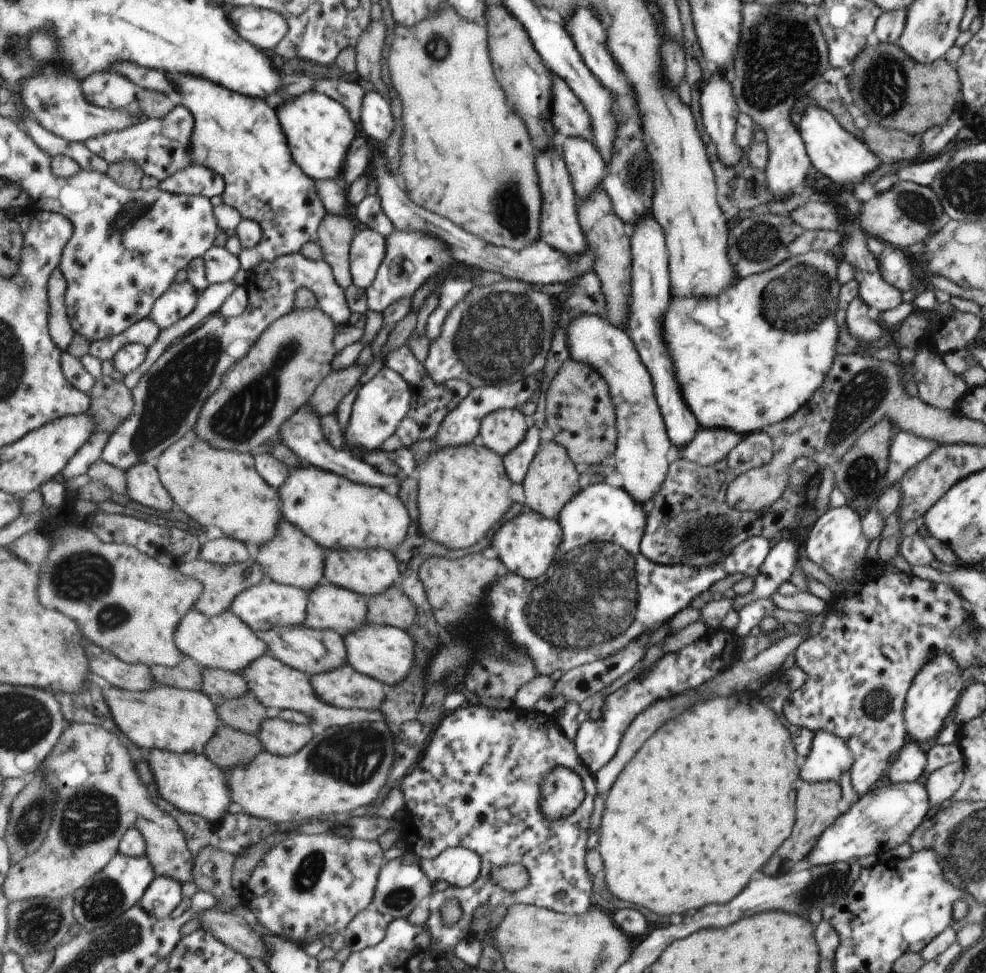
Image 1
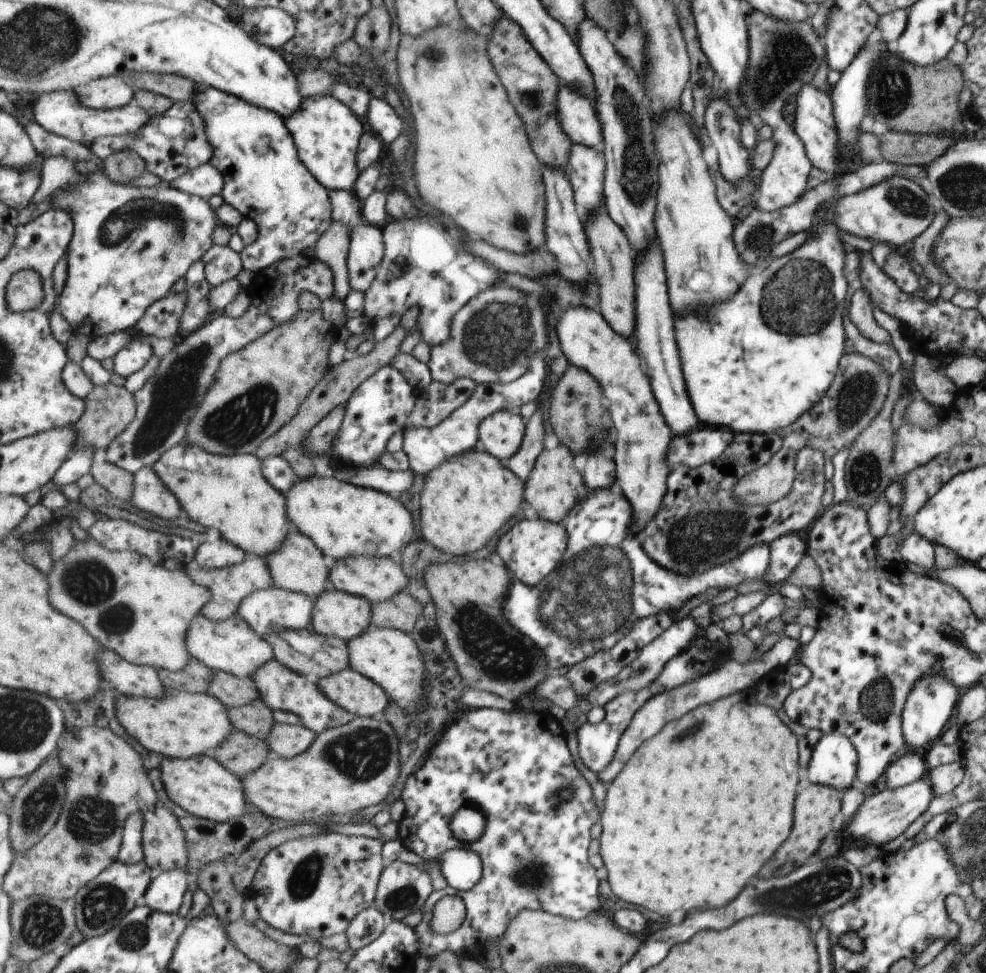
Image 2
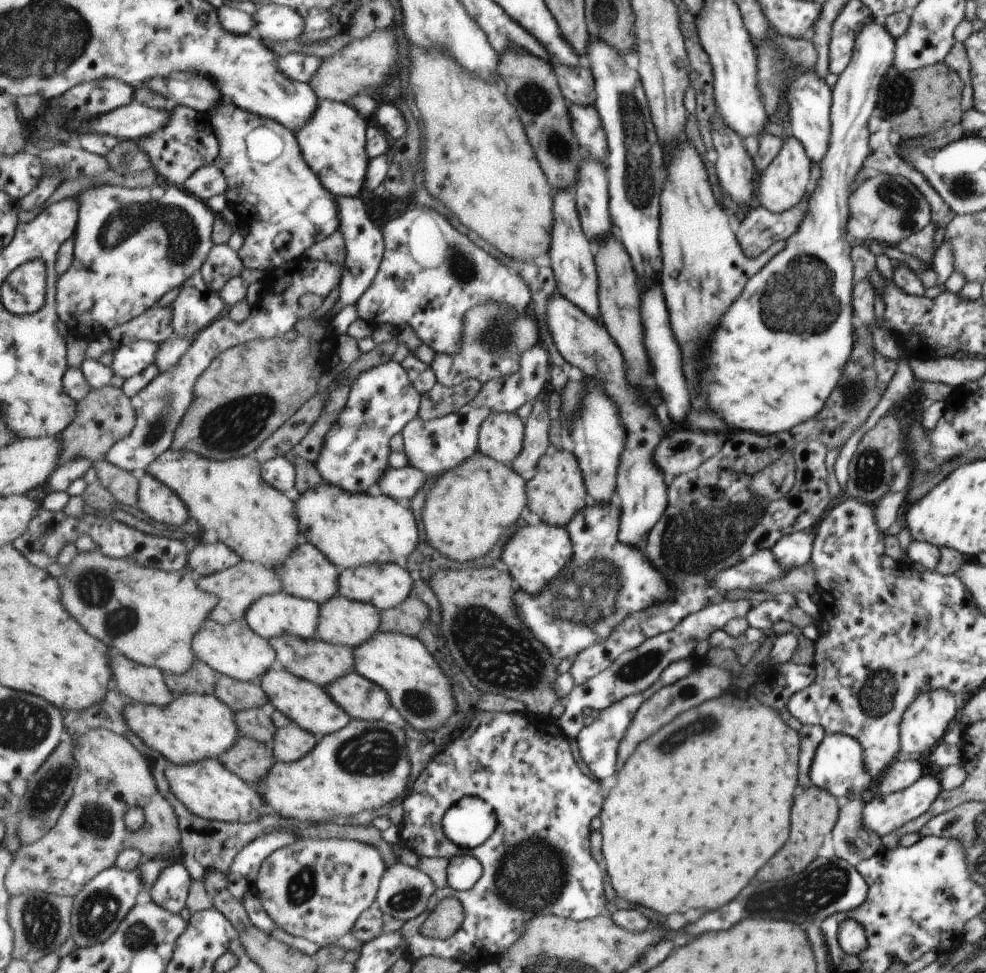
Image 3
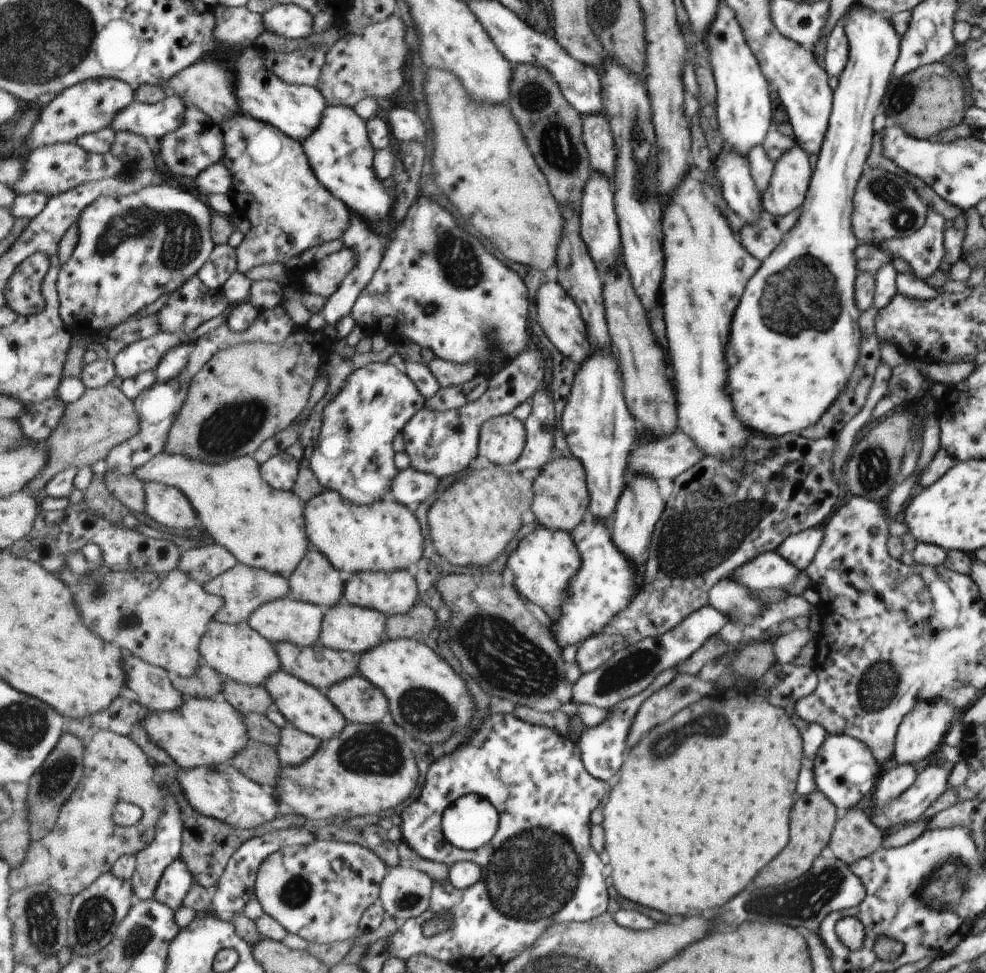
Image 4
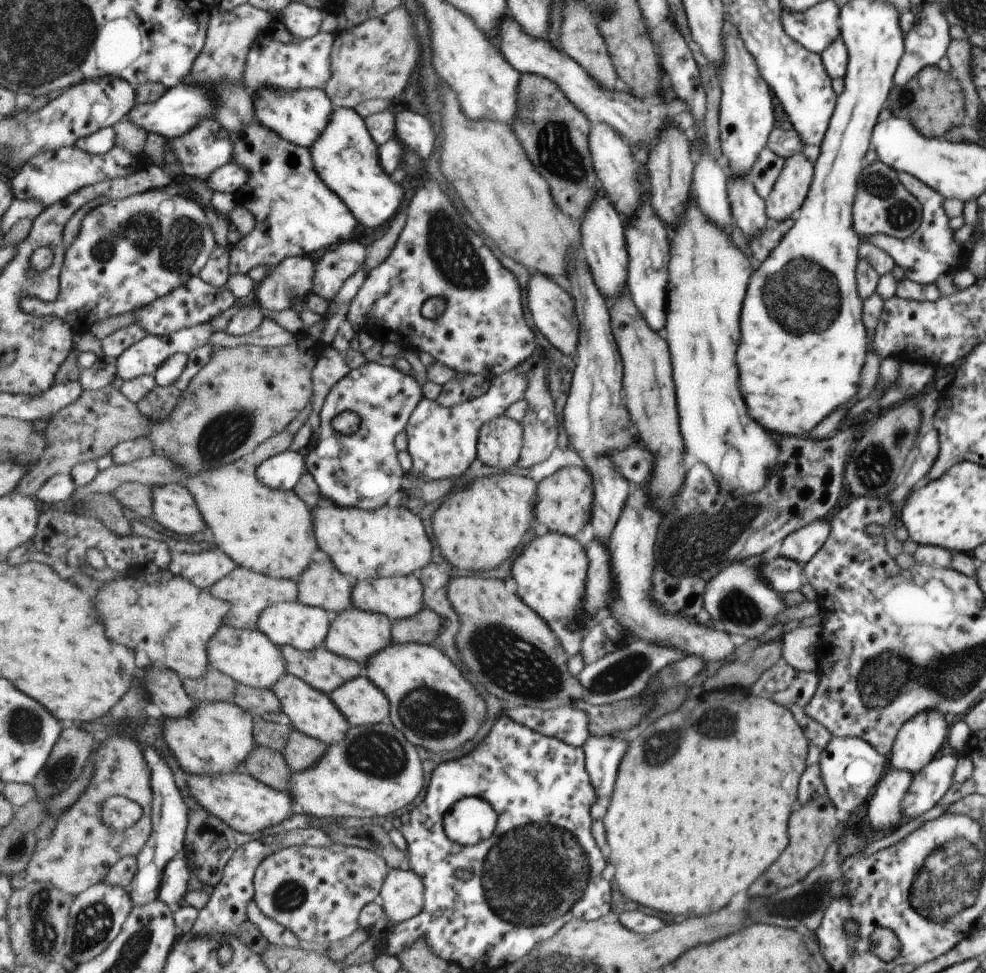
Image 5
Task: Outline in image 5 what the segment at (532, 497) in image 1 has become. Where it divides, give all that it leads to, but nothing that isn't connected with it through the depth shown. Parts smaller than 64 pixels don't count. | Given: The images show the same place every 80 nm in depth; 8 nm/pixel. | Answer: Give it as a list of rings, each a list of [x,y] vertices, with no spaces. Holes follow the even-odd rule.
[[[579,466],[560,467],[552,475],[538,484],[536,518],[545,524],[549,531],[575,536],[583,524],[590,520],[589,510],[593,508],[594,496],[591,496],[591,476]]]

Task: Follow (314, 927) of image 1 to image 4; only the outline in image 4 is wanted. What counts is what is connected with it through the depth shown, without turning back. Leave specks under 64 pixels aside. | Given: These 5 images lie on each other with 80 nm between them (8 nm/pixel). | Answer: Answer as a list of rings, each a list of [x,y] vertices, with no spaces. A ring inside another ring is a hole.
[[[317,839],[309,846],[299,845],[274,852],[263,864],[256,880],[256,898],[263,908],[288,931],[311,944],[328,945],[359,935],[362,916],[380,900],[383,880],[390,873],[388,865],[373,850],[360,844]]]

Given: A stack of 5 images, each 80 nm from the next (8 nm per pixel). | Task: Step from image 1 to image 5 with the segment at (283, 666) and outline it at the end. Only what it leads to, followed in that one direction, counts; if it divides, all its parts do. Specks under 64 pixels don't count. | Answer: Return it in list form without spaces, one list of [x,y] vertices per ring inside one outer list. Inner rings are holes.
[[[289,672],[281,677],[271,690],[280,698],[282,712],[291,720],[293,727],[313,738],[326,742],[328,745],[341,742],[345,738],[351,724],[329,694],[317,690],[305,682],[305,679],[295,677]]]

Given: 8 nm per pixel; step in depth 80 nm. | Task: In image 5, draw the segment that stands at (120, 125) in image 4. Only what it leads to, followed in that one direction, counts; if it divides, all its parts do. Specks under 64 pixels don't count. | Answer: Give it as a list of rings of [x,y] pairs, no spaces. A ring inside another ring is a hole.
[[[181,82],[174,86],[157,102],[141,103],[134,106],[128,114],[128,119],[139,128],[145,129],[148,133],[153,132],[165,137],[167,140],[177,138],[190,130],[193,130],[203,117],[214,118],[214,99],[212,91]]]

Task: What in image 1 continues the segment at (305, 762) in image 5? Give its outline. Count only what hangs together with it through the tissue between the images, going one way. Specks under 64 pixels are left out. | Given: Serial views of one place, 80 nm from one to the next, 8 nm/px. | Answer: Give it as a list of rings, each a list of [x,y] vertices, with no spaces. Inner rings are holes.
[[[279,716],[266,718],[258,732],[264,748],[282,757],[298,753],[314,740],[314,736],[309,725],[292,723]]]

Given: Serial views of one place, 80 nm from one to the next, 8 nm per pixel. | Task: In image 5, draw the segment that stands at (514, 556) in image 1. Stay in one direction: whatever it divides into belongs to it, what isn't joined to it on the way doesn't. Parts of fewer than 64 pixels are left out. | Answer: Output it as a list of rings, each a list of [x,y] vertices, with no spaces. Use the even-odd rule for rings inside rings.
[[[551,531],[533,539],[522,548],[512,566],[517,594],[550,623],[551,628],[561,639],[567,656],[581,652],[582,632],[585,630],[586,622],[580,612],[580,602],[585,593],[587,572],[589,560],[586,558],[585,547],[569,535]]]

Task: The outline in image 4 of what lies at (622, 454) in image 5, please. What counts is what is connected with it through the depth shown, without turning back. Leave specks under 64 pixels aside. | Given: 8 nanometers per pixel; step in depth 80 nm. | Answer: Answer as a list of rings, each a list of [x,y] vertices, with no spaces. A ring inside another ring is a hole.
[[[679,432],[679,434],[671,434],[671,438],[661,438],[661,440],[649,442],[647,446],[635,448],[629,455],[628,464],[631,466],[626,473],[653,479],[661,492],[662,499],[666,500],[671,494],[673,480],[687,468],[691,468],[695,462],[699,462],[701,458],[704,458],[703,452],[693,444],[693,440],[685,432]]]

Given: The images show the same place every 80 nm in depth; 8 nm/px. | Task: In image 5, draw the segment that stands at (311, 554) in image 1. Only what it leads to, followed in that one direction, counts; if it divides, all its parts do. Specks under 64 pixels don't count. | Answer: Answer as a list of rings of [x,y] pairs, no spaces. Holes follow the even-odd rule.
[[[316,555],[297,582],[303,604],[326,608],[332,615],[353,607],[355,580],[344,575],[329,556]]]

